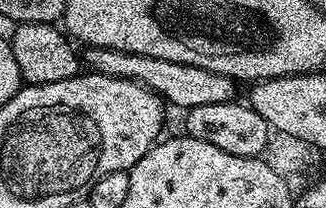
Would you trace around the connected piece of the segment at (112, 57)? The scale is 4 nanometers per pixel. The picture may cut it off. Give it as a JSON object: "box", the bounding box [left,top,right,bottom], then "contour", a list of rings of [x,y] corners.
{"box":[85,48,236,111],"contour":[[[88,48],[85,65],[88,70],[135,81],[162,97],[168,106],[176,105],[180,111],[193,107],[205,107],[208,103],[229,103],[236,100],[234,77],[226,77],[217,71],[205,71],[205,67],[193,67],[189,63],[173,63],[169,59],[153,59],[149,55],[133,55],[125,51]]]}

